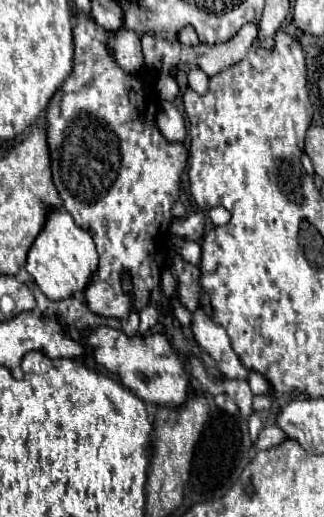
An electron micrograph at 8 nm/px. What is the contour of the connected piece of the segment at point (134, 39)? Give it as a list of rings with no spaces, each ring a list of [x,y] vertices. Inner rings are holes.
[[[123,30],[115,36],[107,38],[107,48],[113,54],[113,60],[127,72],[127,74],[141,74],[145,70],[141,40],[133,30]]]

